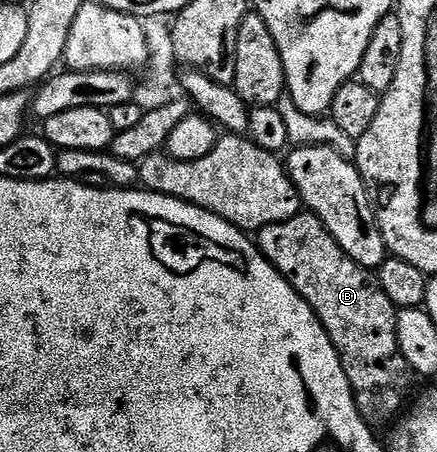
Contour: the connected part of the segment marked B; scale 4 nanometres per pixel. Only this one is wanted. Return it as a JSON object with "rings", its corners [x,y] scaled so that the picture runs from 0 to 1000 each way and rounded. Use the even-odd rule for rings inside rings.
{"rings":[[[689,467],[670,485],[652,485],[590,509],[588,540],[622,591],[693,655],[698,670],[707,670],[707,679],[716,679],[728,697],[780,794],[780,812],[803,850],[826,927],[851,945],[892,942],[924,912],[922,894],[931,887],[945,827],[913,774],[908,686],[899,670],[890,670],[890,653],[872,644],[865,619],[842,597],[828,595],[815,577],[799,573],[799,564],[789,564],[789,555],[780,555],[762,520],[744,511],[735,485],[714,471]]]}

